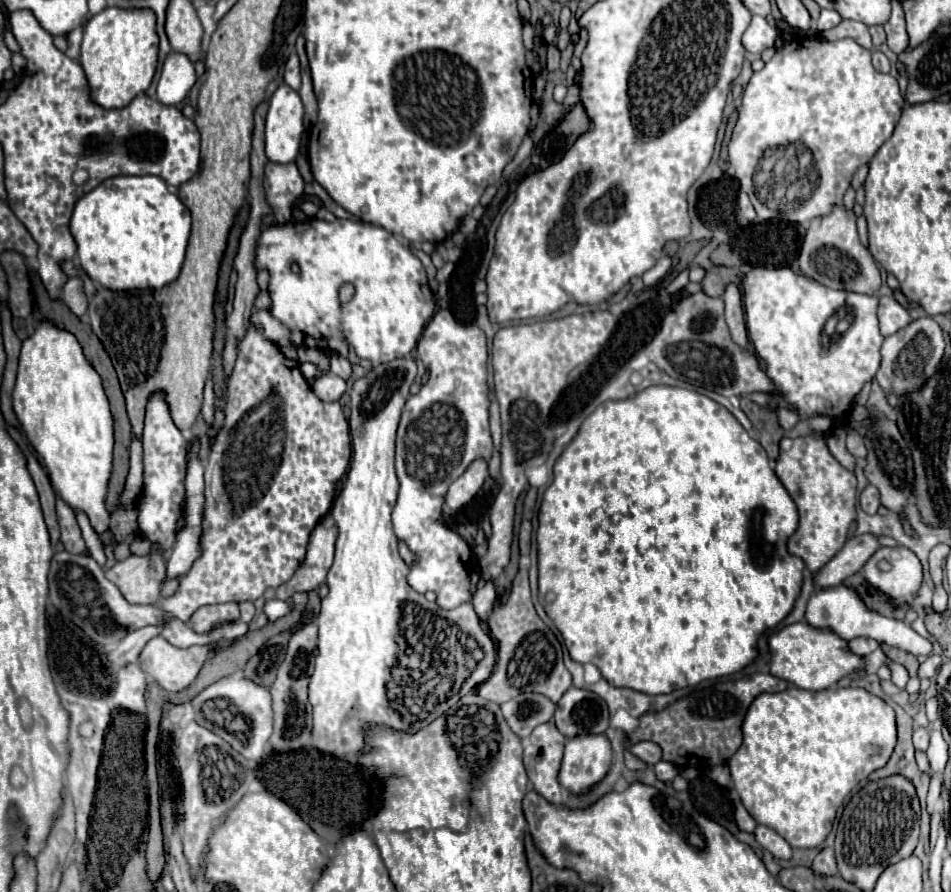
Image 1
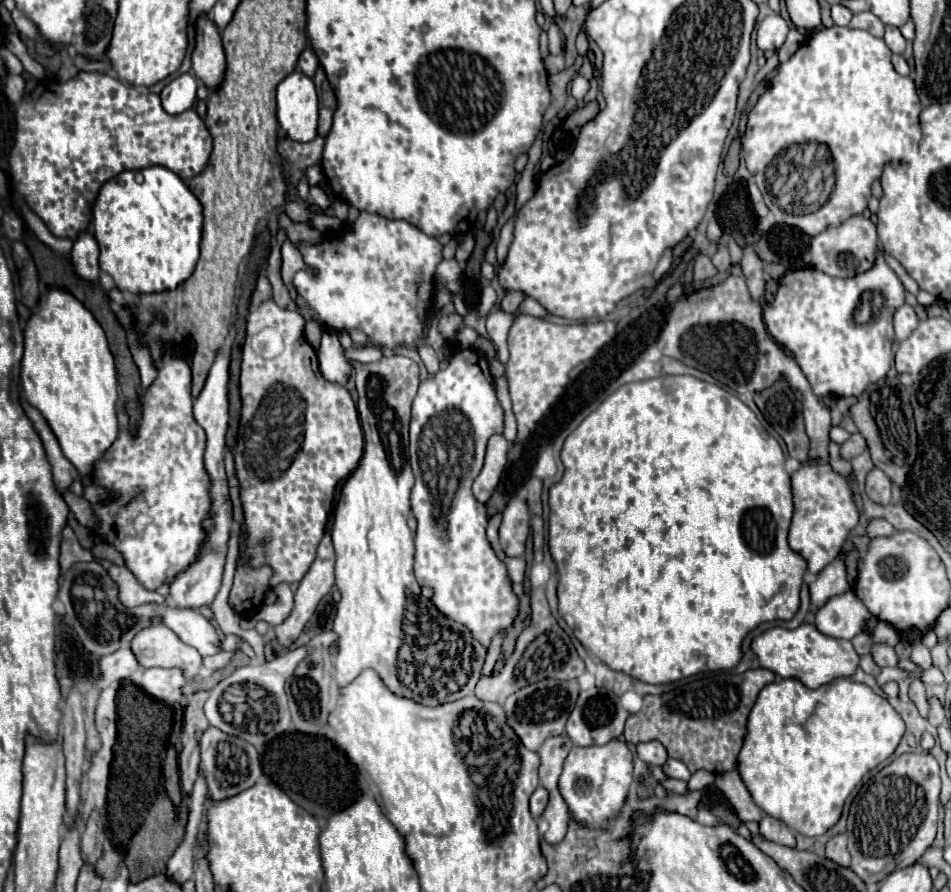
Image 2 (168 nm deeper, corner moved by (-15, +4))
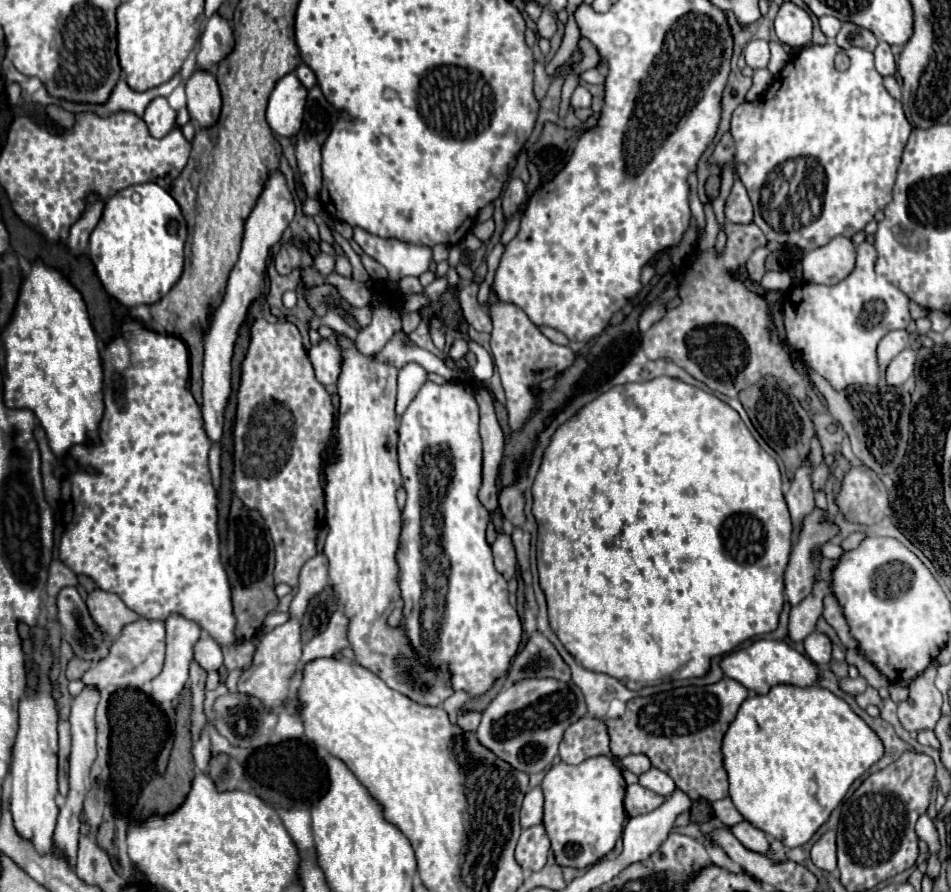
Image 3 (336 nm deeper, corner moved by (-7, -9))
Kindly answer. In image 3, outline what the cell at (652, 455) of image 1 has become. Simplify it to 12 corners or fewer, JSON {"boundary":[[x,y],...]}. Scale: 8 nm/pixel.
{"boundary":[[678,378],[558,426],[550,626],[630,690],[778,626],[776,460]]}

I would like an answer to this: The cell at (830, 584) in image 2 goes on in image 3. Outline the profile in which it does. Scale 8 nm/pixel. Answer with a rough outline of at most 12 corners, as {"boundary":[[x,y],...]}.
{"boundary":[[828,582],[790,610],[788,638],[804,640],[816,630]]}

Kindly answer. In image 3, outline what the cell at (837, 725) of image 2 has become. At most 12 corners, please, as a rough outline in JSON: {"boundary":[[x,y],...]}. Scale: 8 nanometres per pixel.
{"boundary":[[822,686],[748,696],[730,798],[790,848],[884,746]]}

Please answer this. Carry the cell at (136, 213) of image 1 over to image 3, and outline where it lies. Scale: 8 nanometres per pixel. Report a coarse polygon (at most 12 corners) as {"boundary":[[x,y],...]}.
{"boundary":[[158,184],[106,200],[88,256],[124,306],[184,268],[186,222]]}

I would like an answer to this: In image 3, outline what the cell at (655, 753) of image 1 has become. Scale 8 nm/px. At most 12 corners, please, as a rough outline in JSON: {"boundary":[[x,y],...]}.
{"boundary":[[628,754],[622,758],[624,768],[636,776],[652,768],[644,754]]}

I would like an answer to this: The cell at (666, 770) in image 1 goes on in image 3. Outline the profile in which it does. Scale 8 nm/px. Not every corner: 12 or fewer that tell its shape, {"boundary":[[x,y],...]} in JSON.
{"boundary":[[658,768],[640,774],[638,784],[668,798],[672,778]]}

